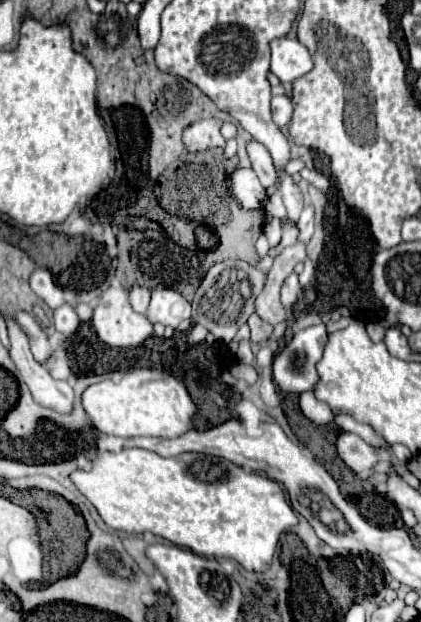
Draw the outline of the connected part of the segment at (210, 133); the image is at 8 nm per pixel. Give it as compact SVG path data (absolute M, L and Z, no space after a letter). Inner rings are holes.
M211 118L211 120L201 120L191 124L185 134L183 134L183 142L187 146L189 152L199 152L199 150L207 150L207 148L215 148L215 146L225 146L225 138L219 132L221 122Z

